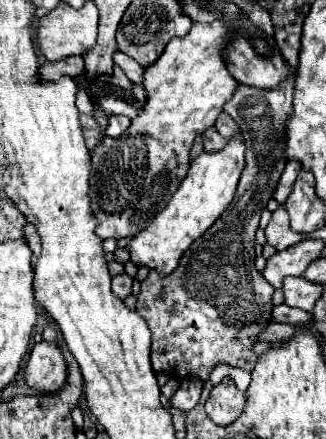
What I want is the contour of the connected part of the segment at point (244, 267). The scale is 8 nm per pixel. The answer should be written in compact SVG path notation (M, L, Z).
M295 73L291 75L291 81L283 81L283 85L279 85L279 89L251 89L249 85L237 85L237 91L235 91L235 95L225 103L225 113L227 115L231 115L233 117L233 121L239 125L239 129L241 129L241 133L243 133L243 143L245 143L245 147L247 147L247 151L245 151L245 169L243 169L243 173L241 173L241 179L239 179L239 187L237 187L237 193L235 193L235 197L233 197L233 203L225 209L225 213L205 231L205 235L201 235L189 249L187 249L187 253L181 257L181 261L179 261L179 267L171 273L171 275L167 275L167 277L163 277L163 275L159 275L159 273L155 273L155 271L149 271L149 275L147 275L147 279L141 283L141 293L137 295L137 313L145 319L145 323L149 325L149 331L151 331L151 337L153 337L153 343L151 343L151 365L153 365L153 371L155 373L167 373L167 375L171 375L171 377L175 377L175 379L193 379L193 377L197 377L197 379L201 379L201 381L207 381L209 379L209 375L211 375L211 371L213 371L213 367L217 365L217 363L225 363L225 365L231 365L231 367L237 367L237 369L243 369L243 371L253 371L253 367L255 367L255 361L259 359L259 355L255 355L253 353L253 345L259 341L259 333L271 323L271 309L273 309L273 303L271 303L271 297L273 297L273 287L263 279L263 275L255 269L255 231L257 231L257 227L259 227L259 215L261 215L261 211L265 209L265 205L267 205L267 201L273 197L273 189L275 189L275 185L277 185L277 181L279 181L279 177L281 177L281 173L283 173L283 169L285 169L285 163L287 163L287 157L285 157L285 121L287 121L287 117L291 115L291 111L293 111L293 105L291 105L291 99L293 99L293 83L295 83Z

